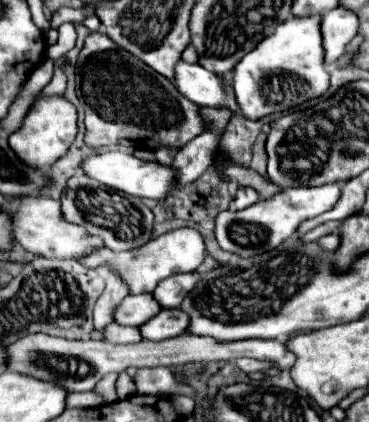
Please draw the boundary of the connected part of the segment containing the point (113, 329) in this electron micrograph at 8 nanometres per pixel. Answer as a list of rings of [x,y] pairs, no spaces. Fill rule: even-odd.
[[[109,324],[105,330],[105,338],[115,344],[137,344],[143,340],[139,328],[131,326],[121,326],[121,324]]]

